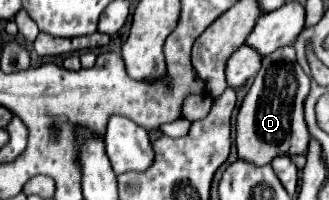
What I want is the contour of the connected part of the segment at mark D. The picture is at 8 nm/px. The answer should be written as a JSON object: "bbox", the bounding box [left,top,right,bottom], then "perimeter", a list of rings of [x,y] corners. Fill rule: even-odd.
{"bbox":[236,46,310,166],"perimeter":[[[284,46],[262,60],[262,68],[256,74],[236,118],[236,148],[238,158],[256,166],[268,164],[280,154],[306,154],[310,134],[304,122],[304,98],[310,92],[310,78],[296,62],[292,46]],[[282,146],[288,150],[282,152]]]}

